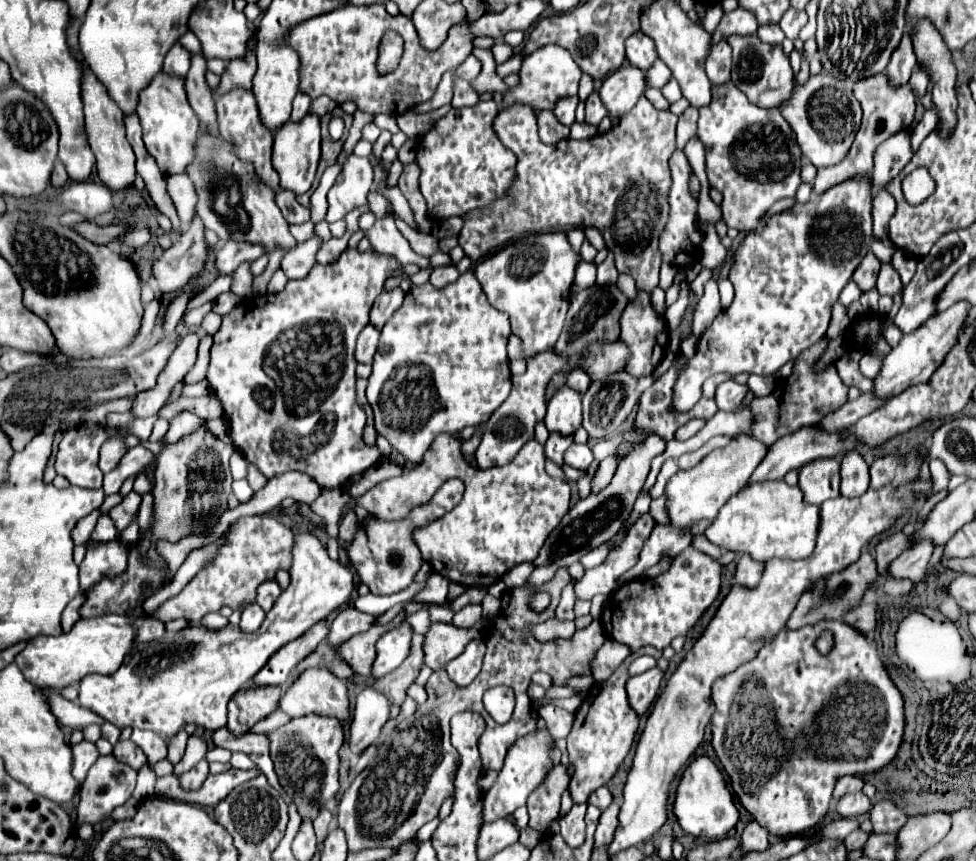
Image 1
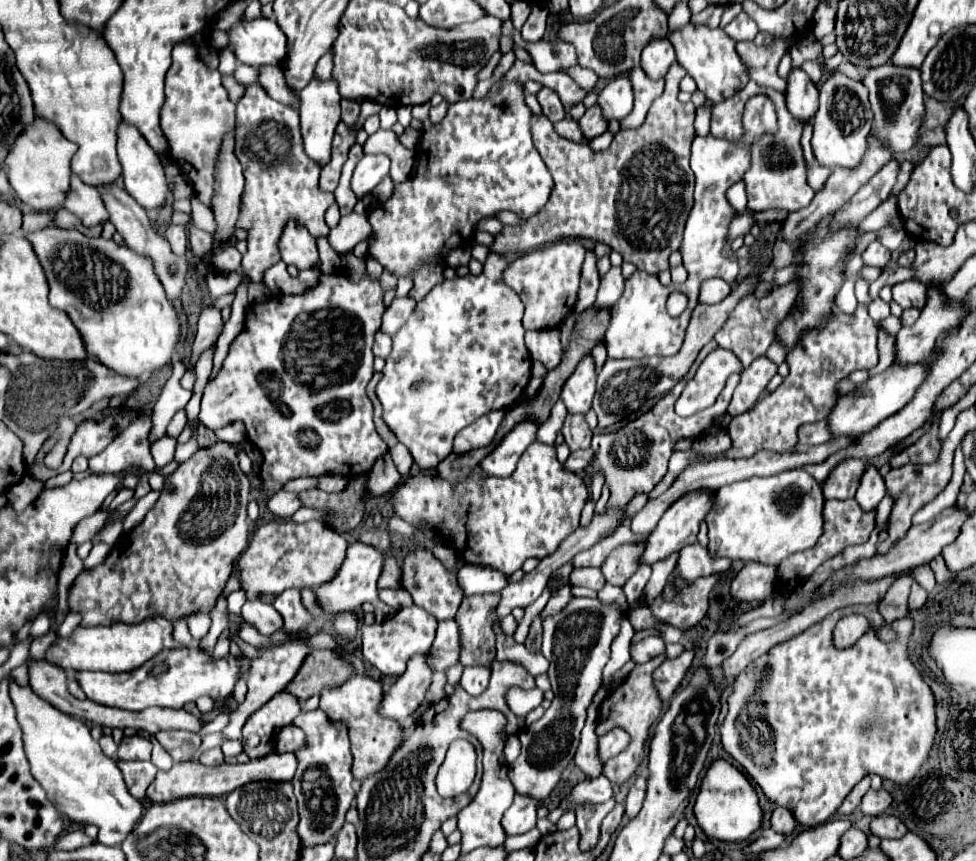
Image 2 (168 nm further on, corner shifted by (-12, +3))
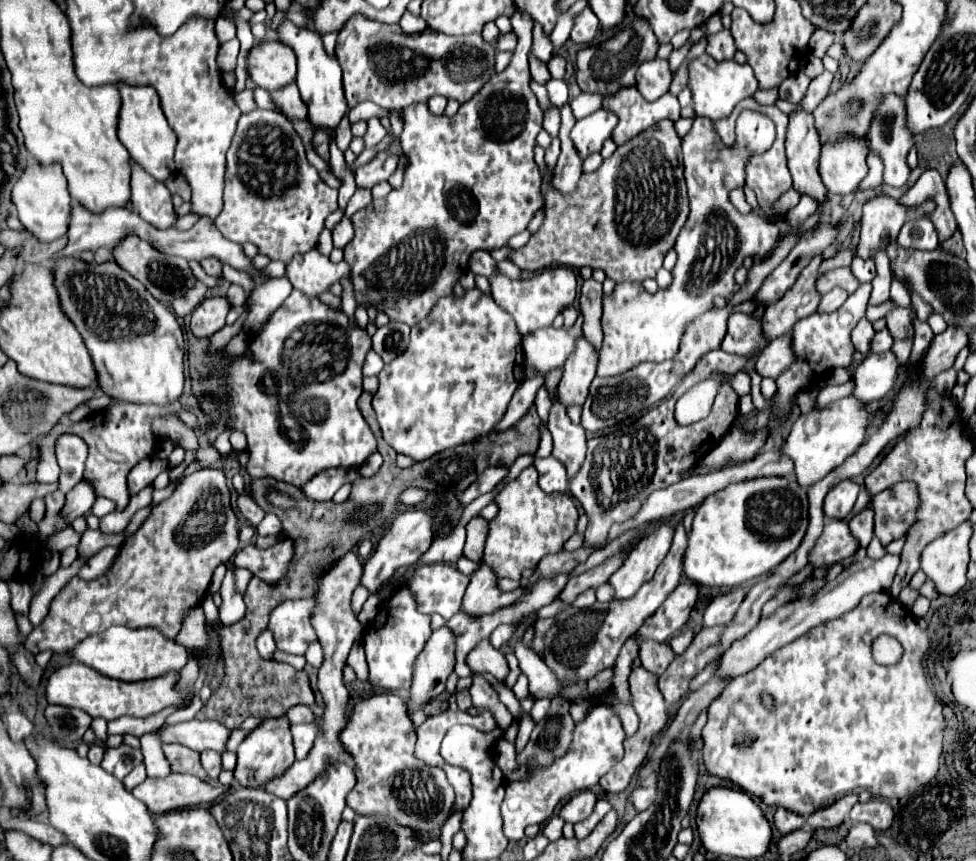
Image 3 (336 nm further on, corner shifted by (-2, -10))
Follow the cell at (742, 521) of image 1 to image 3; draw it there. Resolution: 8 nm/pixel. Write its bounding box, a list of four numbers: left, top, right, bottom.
[684,476,808,588]

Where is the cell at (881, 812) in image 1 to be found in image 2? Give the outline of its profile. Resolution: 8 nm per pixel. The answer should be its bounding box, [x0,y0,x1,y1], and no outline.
[870,815,906,839]

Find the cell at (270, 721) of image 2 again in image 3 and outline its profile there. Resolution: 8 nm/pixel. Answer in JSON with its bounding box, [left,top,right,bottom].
[236,716,294,786]

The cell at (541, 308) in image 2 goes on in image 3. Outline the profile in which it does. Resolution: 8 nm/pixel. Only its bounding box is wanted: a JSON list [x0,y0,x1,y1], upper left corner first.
[488,266,576,336]

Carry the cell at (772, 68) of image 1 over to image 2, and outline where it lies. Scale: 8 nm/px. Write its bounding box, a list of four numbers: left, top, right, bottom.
[786,69,818,123]

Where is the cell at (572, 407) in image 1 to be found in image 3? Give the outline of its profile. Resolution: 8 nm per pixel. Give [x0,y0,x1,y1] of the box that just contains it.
[558,338,598,408]

